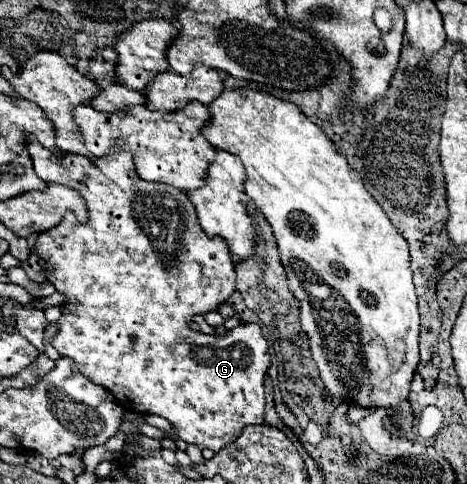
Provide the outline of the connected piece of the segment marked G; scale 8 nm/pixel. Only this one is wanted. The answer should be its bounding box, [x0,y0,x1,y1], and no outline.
[27,134,269,452]

